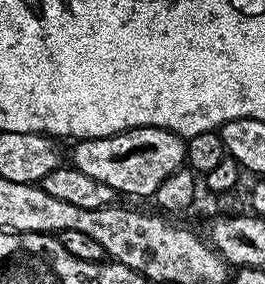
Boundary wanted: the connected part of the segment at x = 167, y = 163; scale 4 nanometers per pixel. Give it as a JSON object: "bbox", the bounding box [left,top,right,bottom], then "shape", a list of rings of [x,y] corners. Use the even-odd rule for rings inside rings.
{"bbox":[68,125,186,198],"shape":[[[141,125],[103,137],[84,137],[68,149],[69,164],[76,171],[89,175],[100,183],[108,183],[115,194],[126,197],[153,198],[156,187],[177,169],[186,165],[186,143],[178,134],[164,127]]]}

